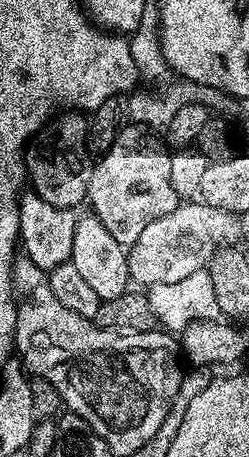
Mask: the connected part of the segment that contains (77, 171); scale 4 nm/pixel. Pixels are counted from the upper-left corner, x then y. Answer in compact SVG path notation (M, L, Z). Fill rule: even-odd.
M81 111L58 112L36 138L35 144L26 148L25 172L32 192L60 209L76 210L77 204L84 202L89 196L89 184L95 164L94 158L89 158L89 122L90 118Z

